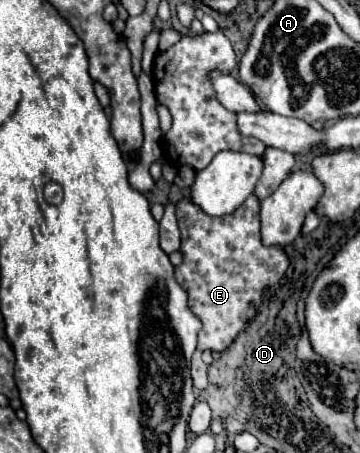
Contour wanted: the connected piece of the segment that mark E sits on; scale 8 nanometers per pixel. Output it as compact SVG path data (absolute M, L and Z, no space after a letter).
M249 195L235 213L225 217L205 215L195 203L185 199L177 203L177 219L183 263L175 267L175 279L187 291L189 307L203 323L197 349L221 353L245 329L249 319L255 317L263 291L279 283L289 267L289 259L283 249L263 247L259 235L259 199L255 195Z

